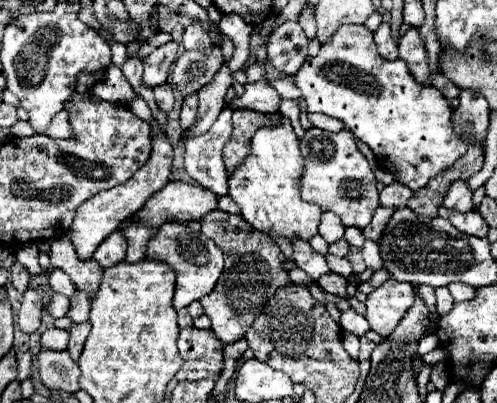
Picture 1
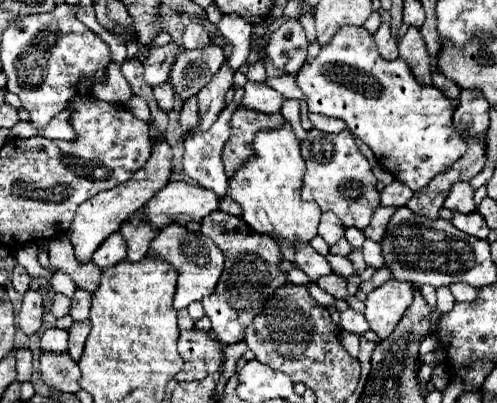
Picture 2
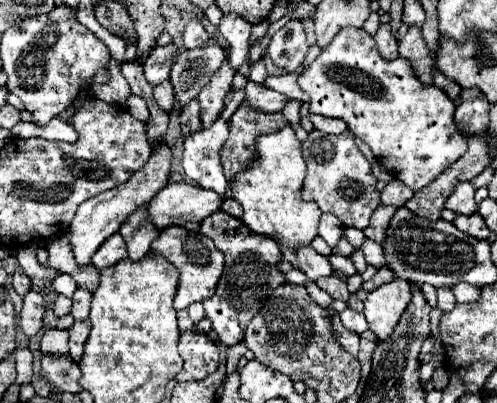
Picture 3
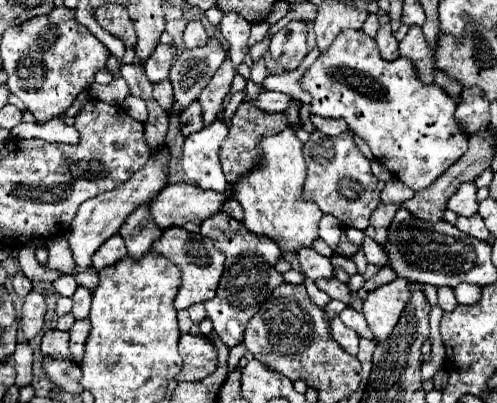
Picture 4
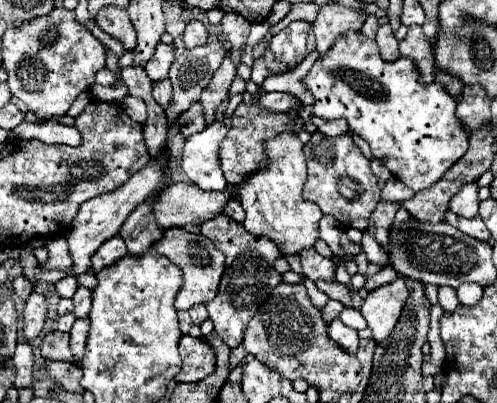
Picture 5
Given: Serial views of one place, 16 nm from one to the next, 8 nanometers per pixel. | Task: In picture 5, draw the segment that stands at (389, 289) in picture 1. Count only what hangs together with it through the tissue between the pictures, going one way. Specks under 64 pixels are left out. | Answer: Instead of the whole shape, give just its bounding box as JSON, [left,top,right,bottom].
[362,278,408,342]

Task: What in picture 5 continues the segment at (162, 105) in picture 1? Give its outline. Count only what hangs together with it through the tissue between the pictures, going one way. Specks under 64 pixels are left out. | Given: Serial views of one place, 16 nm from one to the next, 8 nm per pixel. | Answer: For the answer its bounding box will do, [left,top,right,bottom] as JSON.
[154,78,172,108]

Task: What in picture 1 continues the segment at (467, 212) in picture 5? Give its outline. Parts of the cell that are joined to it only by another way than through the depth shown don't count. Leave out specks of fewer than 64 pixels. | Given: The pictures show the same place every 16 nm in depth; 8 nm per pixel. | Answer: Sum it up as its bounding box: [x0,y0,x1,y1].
[442,180,472,212]

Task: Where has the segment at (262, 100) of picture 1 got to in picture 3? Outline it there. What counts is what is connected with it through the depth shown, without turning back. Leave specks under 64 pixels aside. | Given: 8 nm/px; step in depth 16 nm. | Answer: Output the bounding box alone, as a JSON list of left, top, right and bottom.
[242,82,288,112]

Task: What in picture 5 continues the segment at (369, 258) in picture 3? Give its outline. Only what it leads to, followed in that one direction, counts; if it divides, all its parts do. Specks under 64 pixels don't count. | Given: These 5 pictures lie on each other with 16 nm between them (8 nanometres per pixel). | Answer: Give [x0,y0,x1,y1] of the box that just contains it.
[362,232,388,264]

